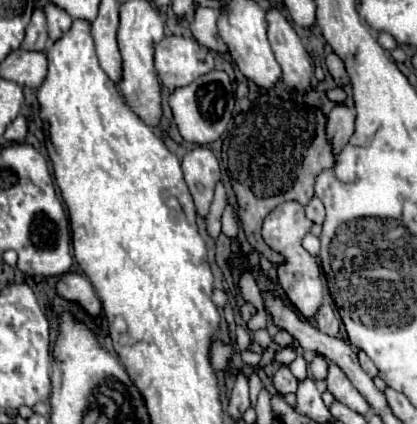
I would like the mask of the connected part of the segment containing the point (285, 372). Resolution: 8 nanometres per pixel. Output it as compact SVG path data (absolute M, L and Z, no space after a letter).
M280 366L272 382L274 382L274 388L276 388L280 394L296 392L296 386L298 386L298 380L296 380L294 374L288 370L288 366Z

